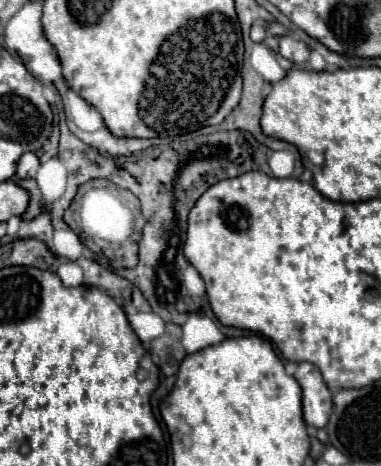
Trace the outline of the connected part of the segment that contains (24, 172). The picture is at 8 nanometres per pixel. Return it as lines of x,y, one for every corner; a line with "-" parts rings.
25,152
21,158
19,158
19,166
17,166
17,176
19,178
33,178
37,174
37,168
39,168
39,156
35,152

